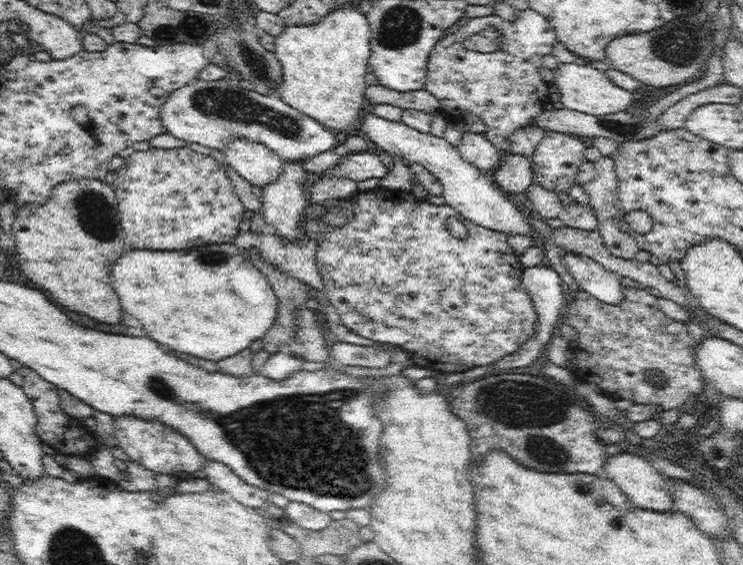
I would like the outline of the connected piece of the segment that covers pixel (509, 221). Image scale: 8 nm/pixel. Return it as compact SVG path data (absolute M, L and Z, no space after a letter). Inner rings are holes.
M374 113L362 116L361 130L377 144L378 150L398 155L408 163L420 164L436 176L443 187L442 197L445 204L454 208L454 211L457 211L462 217L476 225L502 232L505 235L520 234L520 236L536 237L529 222L528 212L519 206L514 206L508 200L508 194L494 182L489 174L462 158L458 148L450 145L443 137L418 132L418 130L406 126L406 123L401 120L396 122L386 120Z

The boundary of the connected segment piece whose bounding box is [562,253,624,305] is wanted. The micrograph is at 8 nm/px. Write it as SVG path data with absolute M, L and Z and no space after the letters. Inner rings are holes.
M566 253L562 264L570 273L582 291L606 304L619 304L624 295L624 286L617 273L604 268L588 256Z

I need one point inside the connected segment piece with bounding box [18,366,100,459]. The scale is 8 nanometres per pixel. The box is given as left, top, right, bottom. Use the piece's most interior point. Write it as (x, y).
(65, 434)

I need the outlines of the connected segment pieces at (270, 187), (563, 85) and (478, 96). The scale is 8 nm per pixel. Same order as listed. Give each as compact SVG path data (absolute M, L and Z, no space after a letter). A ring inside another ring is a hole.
M282 162L282 172L278 174L278 181L268 184L263 190L261 214L264 215L267 227L288 241L296 241L300 238L300 222L302 218L308 218L304 214L304 208L309 204L304 195L304 187L309 185L310 172L302 163Z
M573 62L559 63L554 71L554 85L558 88L558 96L564 107L592 116L606 116L616 112L626 111L632 104L633 95L630 91L616 85L604 71L593 68L591 65L576 64Z
M530 7L519 11L516 20L513 21L506 21L494 13L469 18L464 26L440 39L432 49L427 64L425 89L438 99L439 110L446 120L460 124L464 114L475 114L486 125L486 132L483 132L483 136L493 144L495 150L497 152L509 150L510 136L518 128L534 122L534 118L540 112L544 112L552 103L553 96L548 92L548 83L542 79L540 72L542 72L543 67L542 58L548 54L552 55L552 48L554 48L556 40L554 27L544 16ZM488 27L494 27L503 34L503 44L500 48L490 53L466 49L464 46L466 38Z

